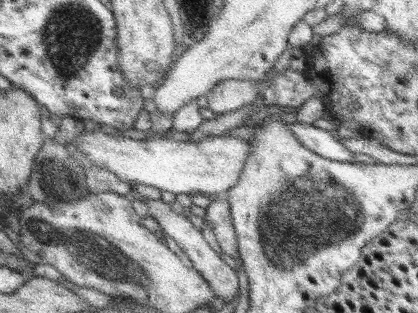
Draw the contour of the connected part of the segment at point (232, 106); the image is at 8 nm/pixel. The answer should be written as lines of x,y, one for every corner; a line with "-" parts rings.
223,80
205,92
207,109
217,116
238,111
246,105
252,105
258,92
257,81

